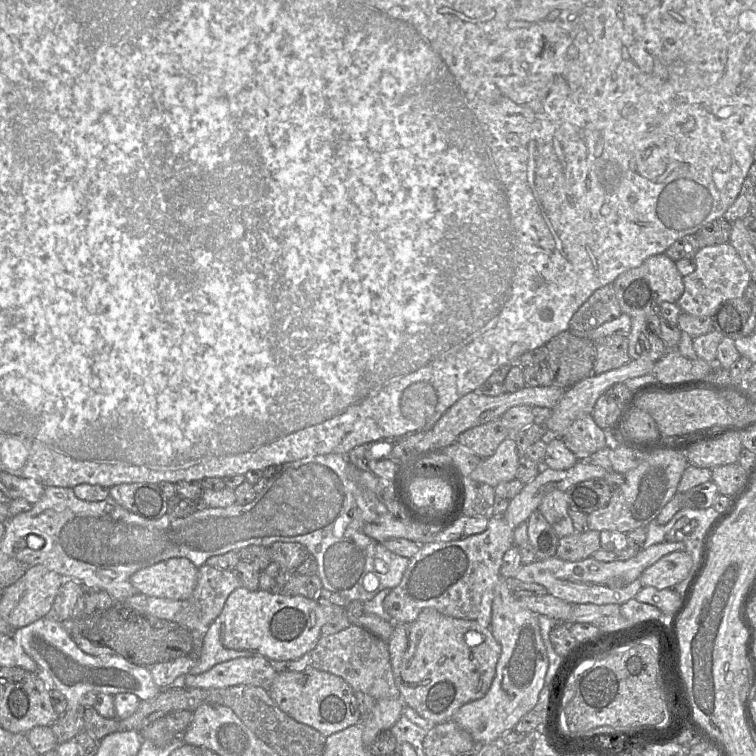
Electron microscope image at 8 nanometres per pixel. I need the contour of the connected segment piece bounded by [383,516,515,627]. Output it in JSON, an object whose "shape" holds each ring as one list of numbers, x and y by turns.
{"shape":[[488,516,487,529,479,534,461,540,432,542,421,545,420,550,409,559,400,584,394,587,384,599,383,605,395,624,414,621,425,608,434,608,443,615,476,620,482,626,490,627,494,589,500,576,503,556,514,545,514,529,504,517]]}

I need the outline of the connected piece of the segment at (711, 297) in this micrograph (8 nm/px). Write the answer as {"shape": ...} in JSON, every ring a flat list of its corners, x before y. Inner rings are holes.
{"shape":[[729,243,700,248,695,258,695,270,683,277,684,292,677,304,682,312,696,317,710,317,724,302,744,296,751,275,736,249]]}

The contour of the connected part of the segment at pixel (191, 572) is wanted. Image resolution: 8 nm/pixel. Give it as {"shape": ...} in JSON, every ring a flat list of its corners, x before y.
{"shape":[[170,558,135,572,131,584,137,593,170,600,188,599,196,586,198,568,187,558]]}

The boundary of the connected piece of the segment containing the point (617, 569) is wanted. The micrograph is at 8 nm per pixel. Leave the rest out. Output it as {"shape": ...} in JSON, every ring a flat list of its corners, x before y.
{"shape":[[663,542,642,549,638,554,626,561,601,562,593,557,585,560,569,562,556,556,522,565,516,576,522,582,543,585,548,593,570,604,617,604,622,605,635,598,642,589,640,577,644,570,652,566,663,556,675,551,685,551,684,542]]}

